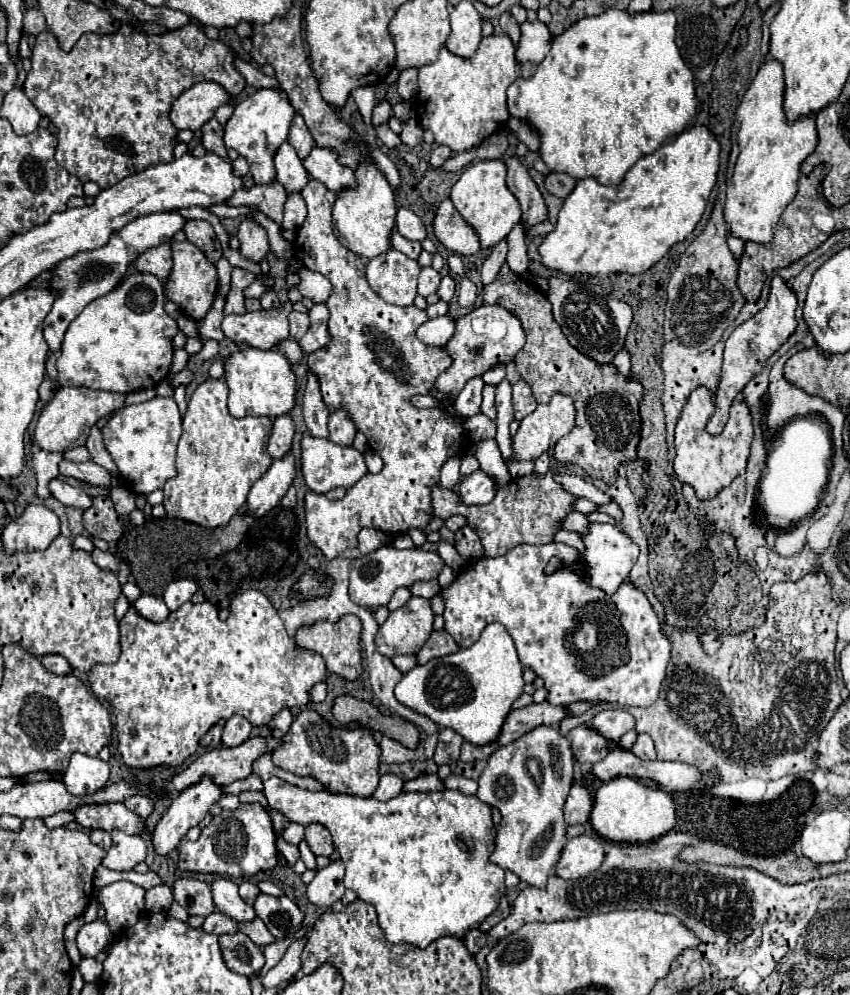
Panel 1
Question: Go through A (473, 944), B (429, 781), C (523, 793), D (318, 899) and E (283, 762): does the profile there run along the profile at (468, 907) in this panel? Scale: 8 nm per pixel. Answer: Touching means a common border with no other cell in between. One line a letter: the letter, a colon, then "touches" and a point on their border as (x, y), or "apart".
A: touches (470, 930)
B: touches (423, 792)
C: touches (493, 851)
D: touches (344, 873)
E: touches (348, 794)

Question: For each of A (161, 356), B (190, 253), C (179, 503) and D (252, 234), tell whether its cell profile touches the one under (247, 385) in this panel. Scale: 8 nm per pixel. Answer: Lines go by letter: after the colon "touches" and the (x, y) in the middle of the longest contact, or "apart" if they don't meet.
A: apart
B: apart
C: touches (236, 416)
D: apart

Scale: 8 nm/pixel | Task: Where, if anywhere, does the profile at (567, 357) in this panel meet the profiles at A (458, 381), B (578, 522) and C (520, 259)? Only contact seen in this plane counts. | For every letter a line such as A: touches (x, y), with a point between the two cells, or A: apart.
A: touches (519, 322)
B: apart
C: touches (511, 269)

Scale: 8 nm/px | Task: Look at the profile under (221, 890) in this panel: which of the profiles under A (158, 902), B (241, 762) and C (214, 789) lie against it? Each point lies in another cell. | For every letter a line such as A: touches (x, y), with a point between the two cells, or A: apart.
A: apart
B: apart
C: apart

